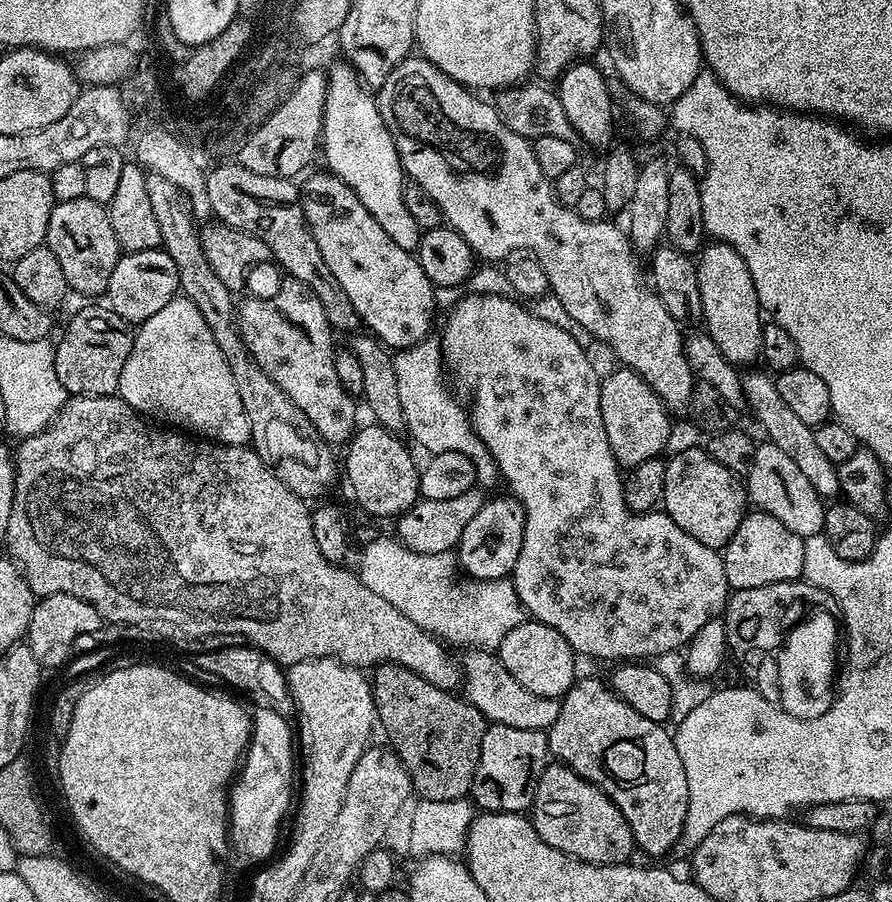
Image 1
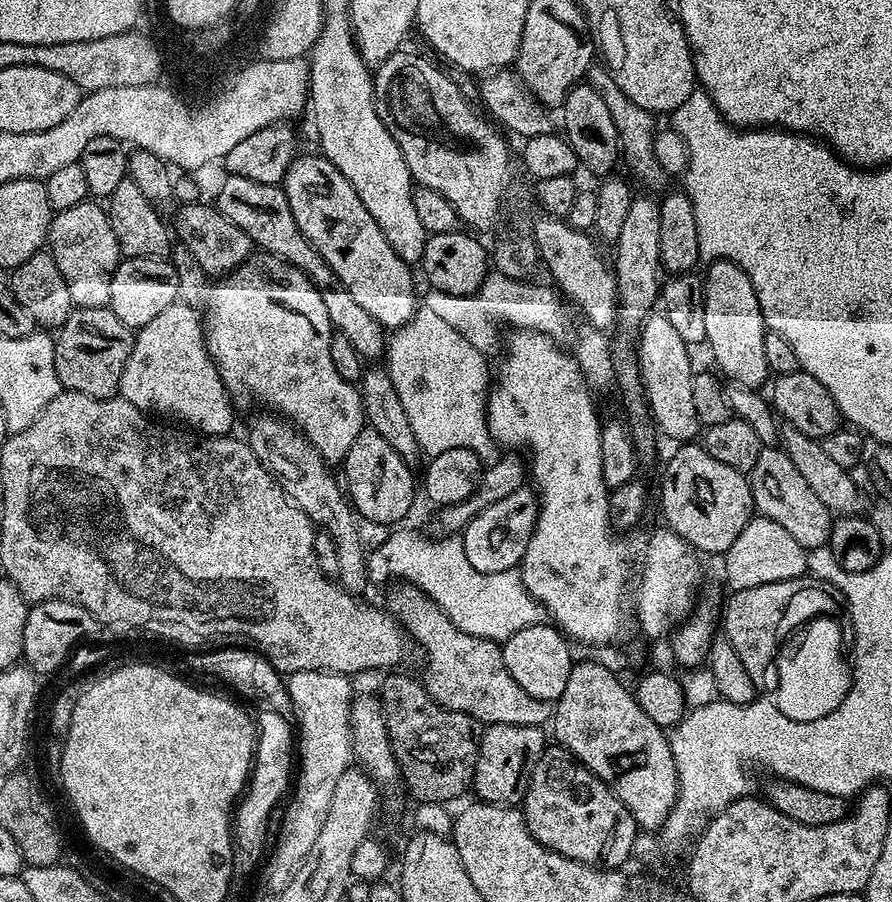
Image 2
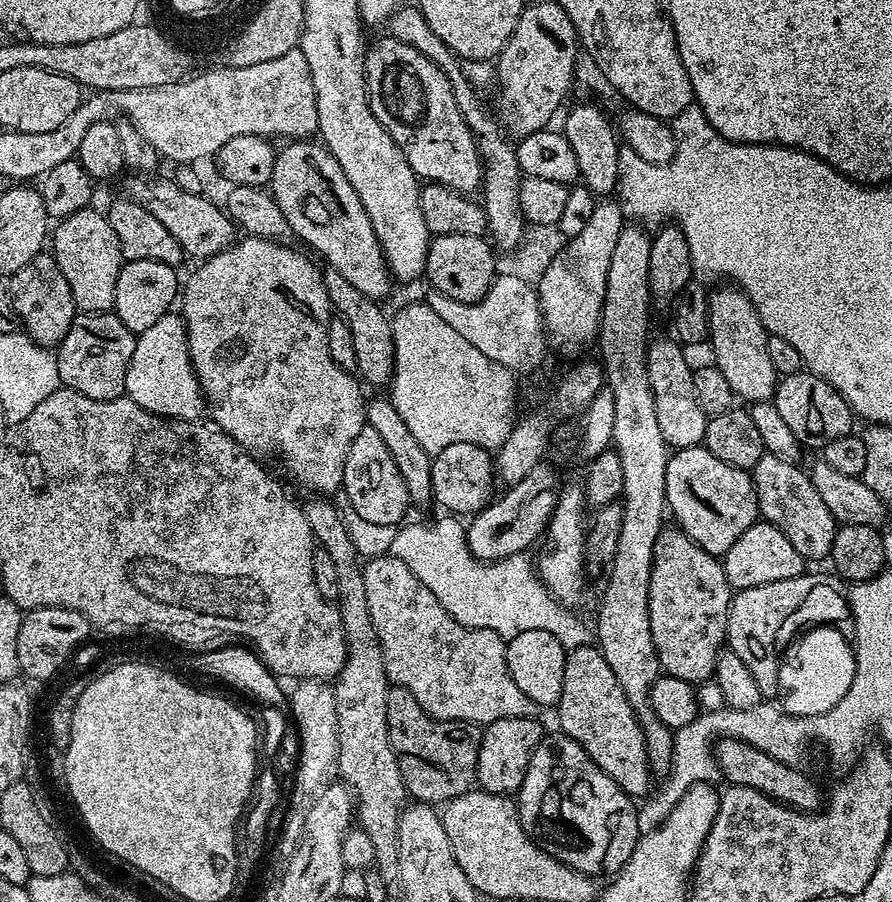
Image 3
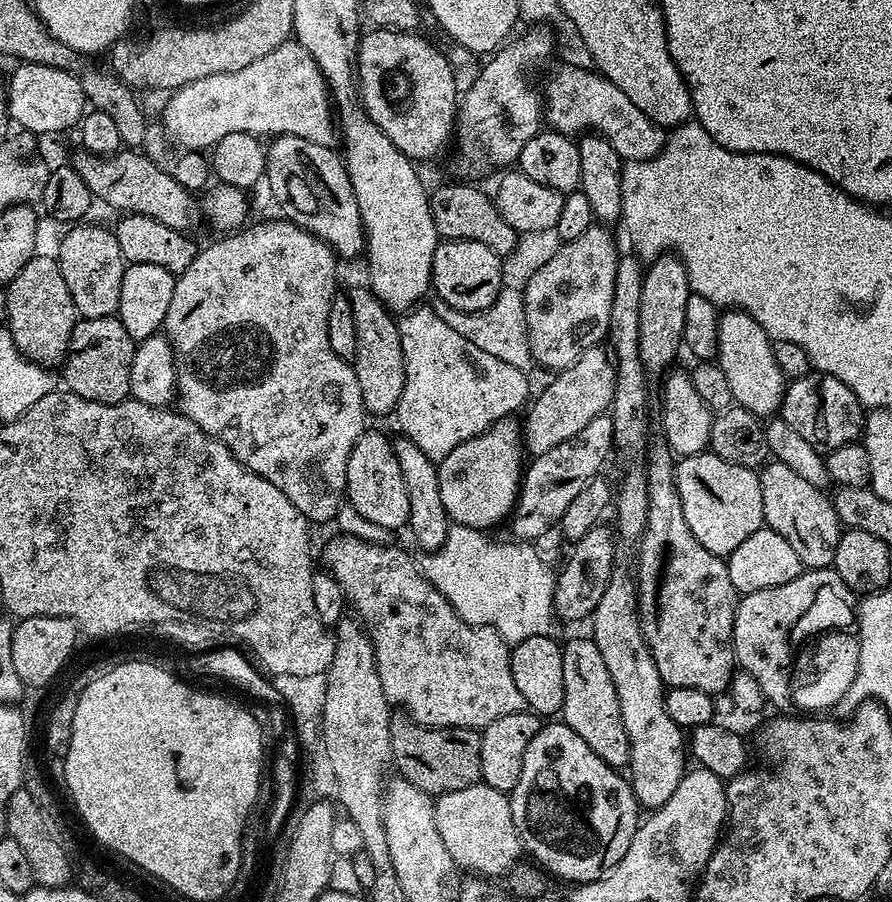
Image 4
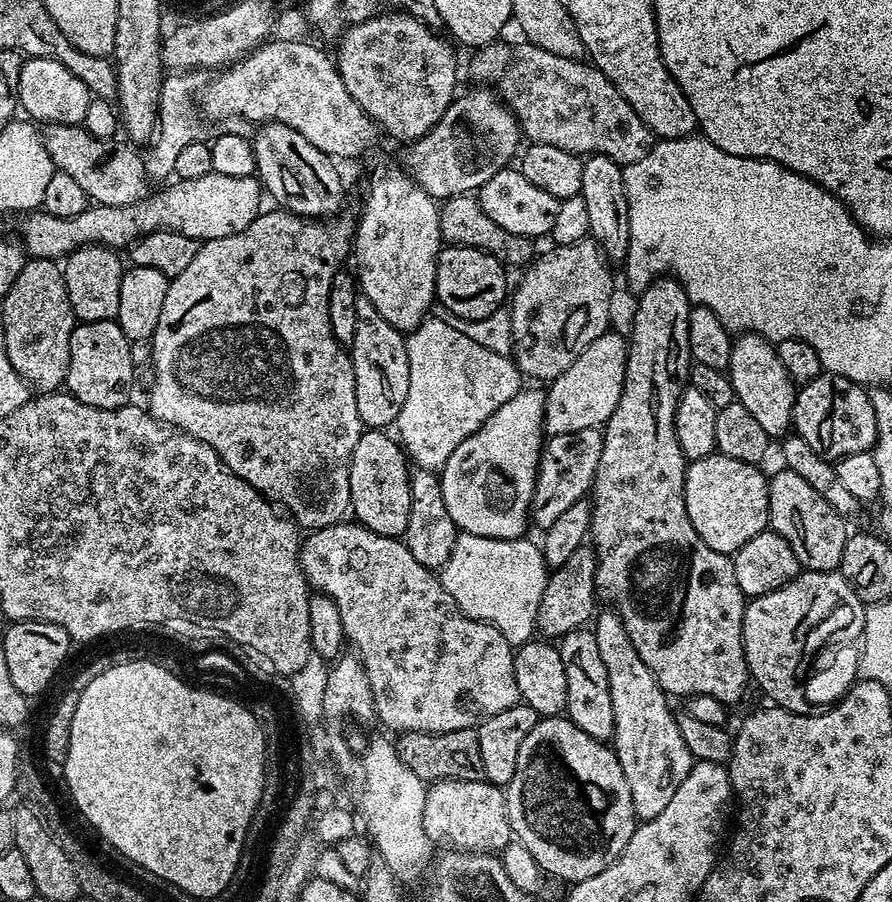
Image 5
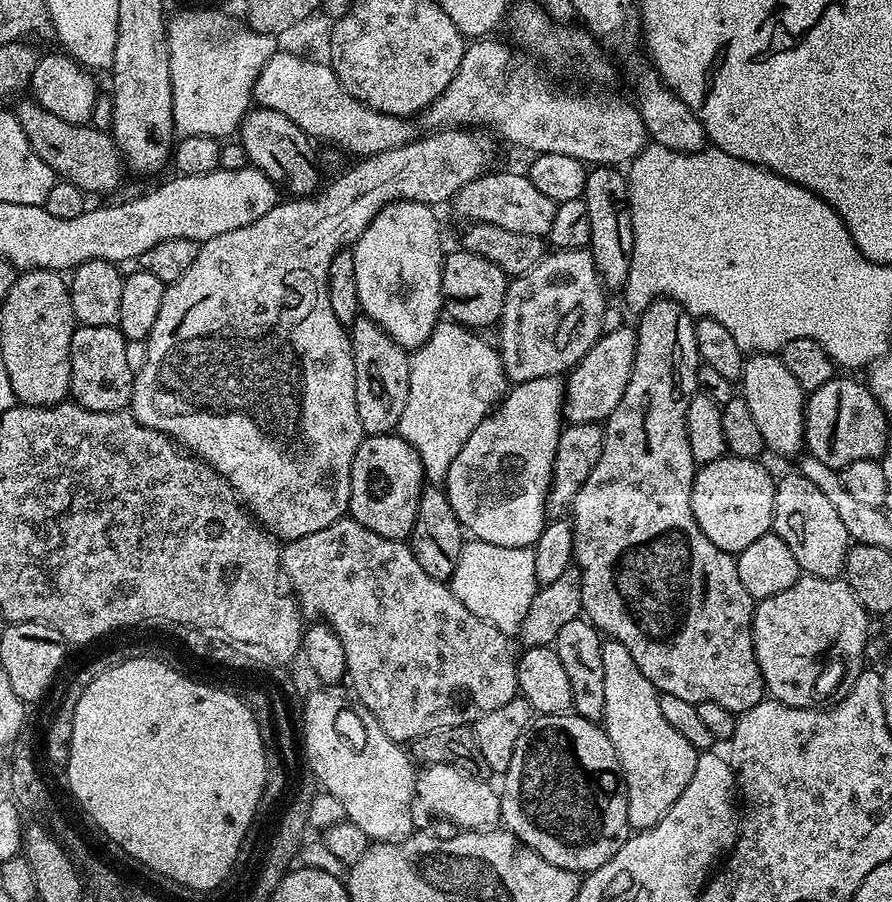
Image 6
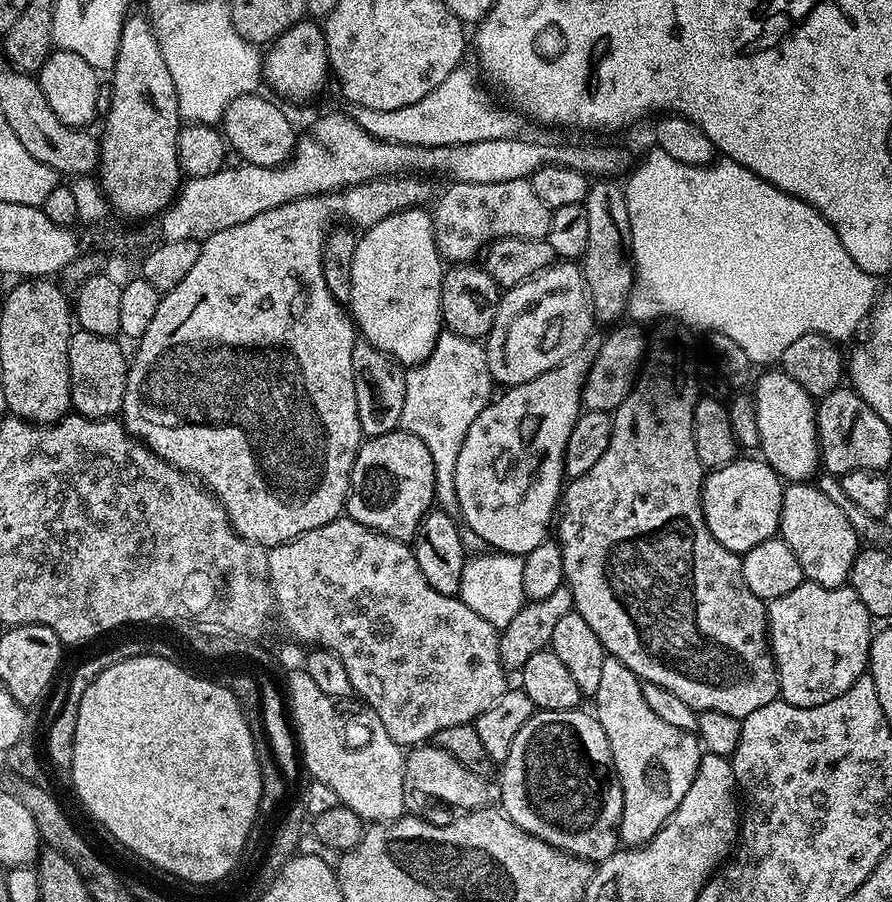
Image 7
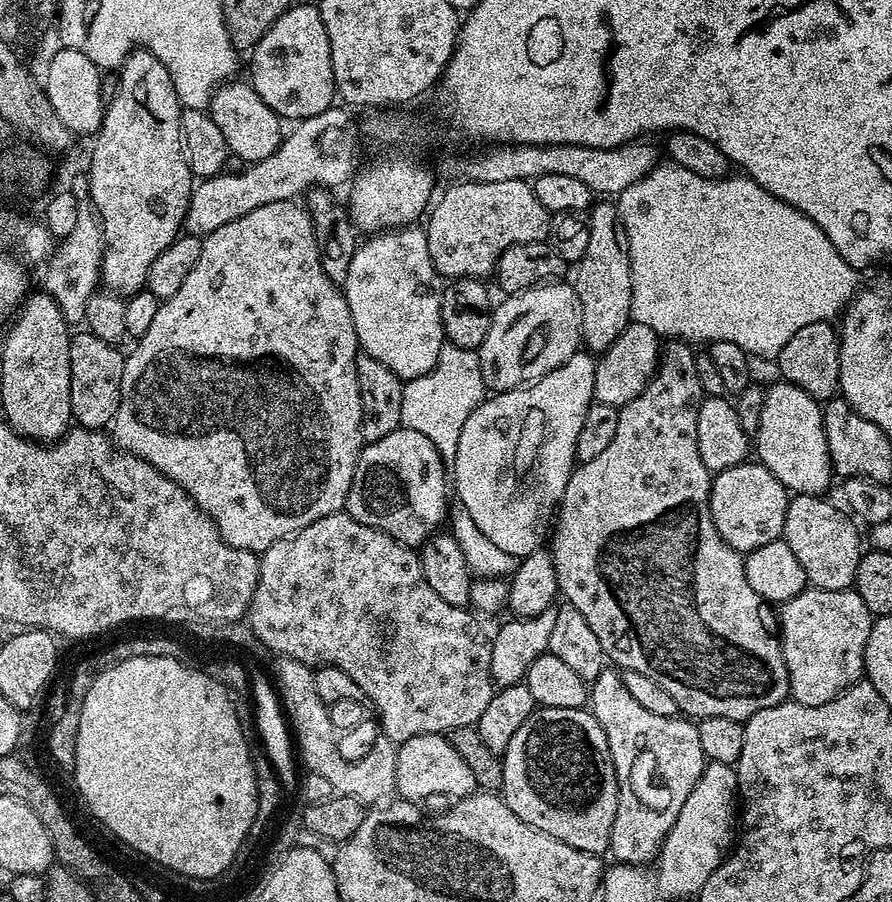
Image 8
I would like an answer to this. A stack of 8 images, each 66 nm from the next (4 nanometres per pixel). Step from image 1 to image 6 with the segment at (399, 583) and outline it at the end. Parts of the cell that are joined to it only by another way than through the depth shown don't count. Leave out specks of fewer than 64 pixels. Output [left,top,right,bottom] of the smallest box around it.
[450,539,538,637]

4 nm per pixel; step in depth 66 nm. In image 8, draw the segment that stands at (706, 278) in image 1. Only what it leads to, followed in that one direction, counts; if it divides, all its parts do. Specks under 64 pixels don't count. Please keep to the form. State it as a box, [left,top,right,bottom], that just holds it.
[754,382,834,496]

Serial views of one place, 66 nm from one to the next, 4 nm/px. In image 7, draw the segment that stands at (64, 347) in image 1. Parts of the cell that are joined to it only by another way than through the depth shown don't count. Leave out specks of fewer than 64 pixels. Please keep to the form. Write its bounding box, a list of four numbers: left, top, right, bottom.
[68,330,129,420]

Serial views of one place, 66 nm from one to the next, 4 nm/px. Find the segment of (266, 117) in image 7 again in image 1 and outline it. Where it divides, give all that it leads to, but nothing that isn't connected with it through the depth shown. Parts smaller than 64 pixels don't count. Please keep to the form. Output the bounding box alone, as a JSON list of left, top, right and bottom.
[302,170,437,350]

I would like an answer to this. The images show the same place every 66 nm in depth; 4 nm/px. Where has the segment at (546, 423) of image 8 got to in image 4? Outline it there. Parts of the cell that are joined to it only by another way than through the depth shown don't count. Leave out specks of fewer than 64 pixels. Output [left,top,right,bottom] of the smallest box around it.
[439,419,526,530]

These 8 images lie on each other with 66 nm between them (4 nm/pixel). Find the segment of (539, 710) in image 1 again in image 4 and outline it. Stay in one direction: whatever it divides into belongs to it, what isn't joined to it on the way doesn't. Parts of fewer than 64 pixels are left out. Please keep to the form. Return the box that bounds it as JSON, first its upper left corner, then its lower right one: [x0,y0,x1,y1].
[323,536,526,730]

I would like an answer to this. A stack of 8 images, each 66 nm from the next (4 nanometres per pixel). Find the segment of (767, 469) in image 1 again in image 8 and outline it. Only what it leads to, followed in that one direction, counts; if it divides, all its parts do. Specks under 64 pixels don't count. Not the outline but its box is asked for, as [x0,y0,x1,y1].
[782,495,862,590]

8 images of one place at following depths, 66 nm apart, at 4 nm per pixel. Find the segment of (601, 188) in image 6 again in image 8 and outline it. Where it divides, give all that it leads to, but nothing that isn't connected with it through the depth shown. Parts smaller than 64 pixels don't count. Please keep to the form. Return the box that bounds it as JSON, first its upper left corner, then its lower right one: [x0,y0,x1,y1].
[574,203,632,354]

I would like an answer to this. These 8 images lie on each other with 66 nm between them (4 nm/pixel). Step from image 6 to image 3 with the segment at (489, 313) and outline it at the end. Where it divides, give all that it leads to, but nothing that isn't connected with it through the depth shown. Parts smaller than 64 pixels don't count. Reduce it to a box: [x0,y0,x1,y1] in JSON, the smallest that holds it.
[426,234,497,303]

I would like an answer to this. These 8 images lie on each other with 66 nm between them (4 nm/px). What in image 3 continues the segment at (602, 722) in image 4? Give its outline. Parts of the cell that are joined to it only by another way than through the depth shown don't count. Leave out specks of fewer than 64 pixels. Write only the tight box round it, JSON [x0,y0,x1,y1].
[558,644,650,798]

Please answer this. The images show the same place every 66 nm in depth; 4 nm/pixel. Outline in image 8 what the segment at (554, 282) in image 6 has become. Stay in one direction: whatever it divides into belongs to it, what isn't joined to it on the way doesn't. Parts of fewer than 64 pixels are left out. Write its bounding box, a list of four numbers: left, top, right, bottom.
[479,282,581,393]

